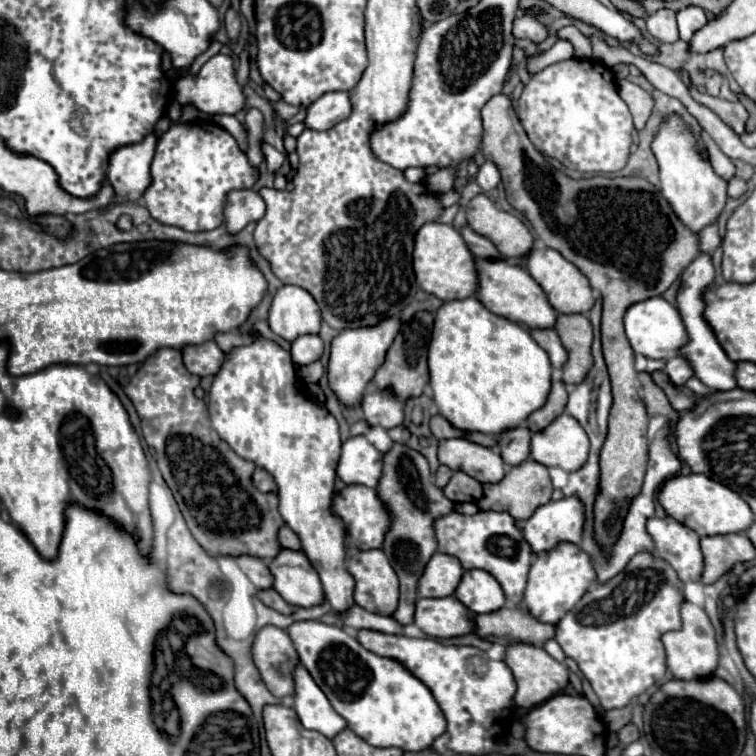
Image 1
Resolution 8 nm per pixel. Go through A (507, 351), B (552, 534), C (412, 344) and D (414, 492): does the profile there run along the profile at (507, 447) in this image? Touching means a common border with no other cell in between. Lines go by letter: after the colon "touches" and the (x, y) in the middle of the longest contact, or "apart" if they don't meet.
A: touches (511, 428)
B: apart
C: apart
D: apart

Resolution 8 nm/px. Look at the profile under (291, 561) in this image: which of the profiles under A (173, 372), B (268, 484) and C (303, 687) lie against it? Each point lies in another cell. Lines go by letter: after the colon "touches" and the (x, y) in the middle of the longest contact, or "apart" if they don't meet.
A: touches (276, 556)
B: apart
C: apart

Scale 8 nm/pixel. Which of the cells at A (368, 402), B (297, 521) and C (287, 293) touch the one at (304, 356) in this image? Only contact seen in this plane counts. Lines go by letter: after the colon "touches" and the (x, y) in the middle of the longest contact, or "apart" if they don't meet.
A: apart
B: touches (291, 357)
C: touches (303, 334)

